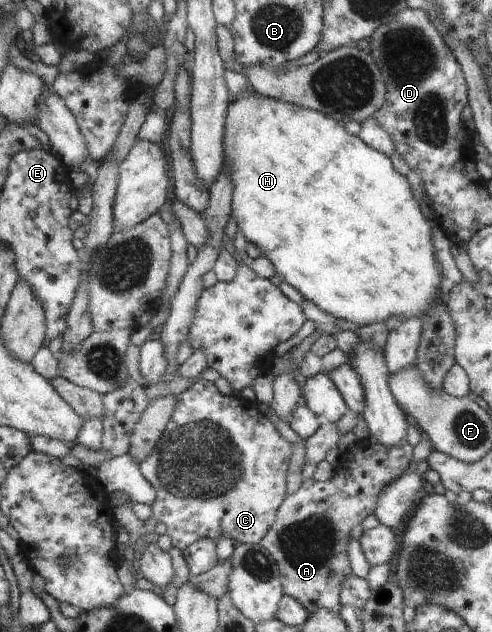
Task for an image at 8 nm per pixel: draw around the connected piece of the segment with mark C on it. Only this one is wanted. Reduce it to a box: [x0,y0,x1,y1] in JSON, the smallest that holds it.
[141,380,292,551]

